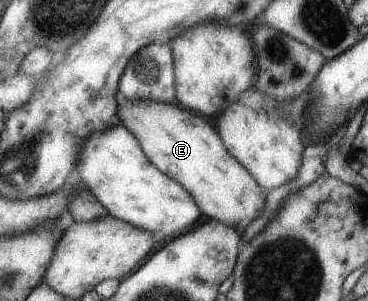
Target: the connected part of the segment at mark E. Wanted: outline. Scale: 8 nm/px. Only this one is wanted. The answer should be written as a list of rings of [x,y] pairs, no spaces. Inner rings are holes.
[[[125,99],[117,105],[120,125],[138,141],[144,156],[166,176],[175,180],[192,197],[202,218],[216,219],[235,226],[242,233],[246,225],[262,210],[265,191],[256,184],[250,173],[224,148],[218,133],[210,126],[206,117],[178,108],[170,103],[158,103],[152,99]]]

